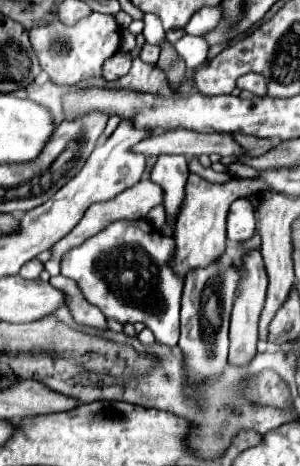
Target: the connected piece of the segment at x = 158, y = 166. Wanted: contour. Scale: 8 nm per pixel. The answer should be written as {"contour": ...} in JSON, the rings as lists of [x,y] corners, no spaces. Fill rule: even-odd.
{"contour":[[[161,155],[151,169],[151,181],[159,183],[165,191],[165,211],[167,219],[175,219],[175,213],[185,197],[185,183],[189,177],[187,157],[183,155]]]}

